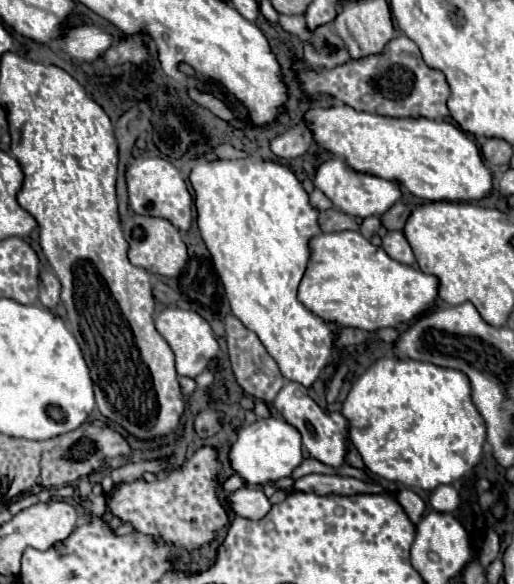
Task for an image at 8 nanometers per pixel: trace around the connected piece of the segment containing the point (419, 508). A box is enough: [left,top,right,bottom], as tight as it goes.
[395,489,425,524]

